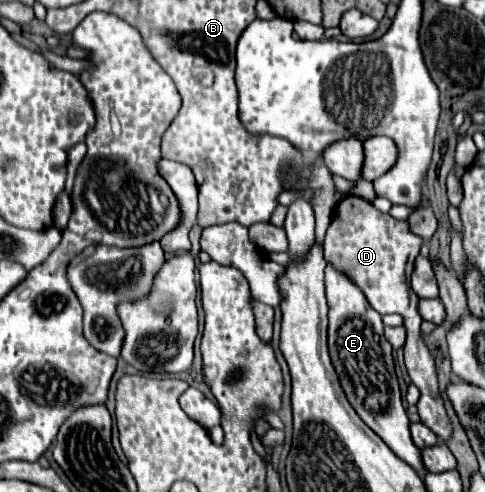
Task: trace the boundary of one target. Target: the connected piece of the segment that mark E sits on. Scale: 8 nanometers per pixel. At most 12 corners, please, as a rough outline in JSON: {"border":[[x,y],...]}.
{"border":[[325,270],[329,354],[361,420],[423,476],[381,316]]}

